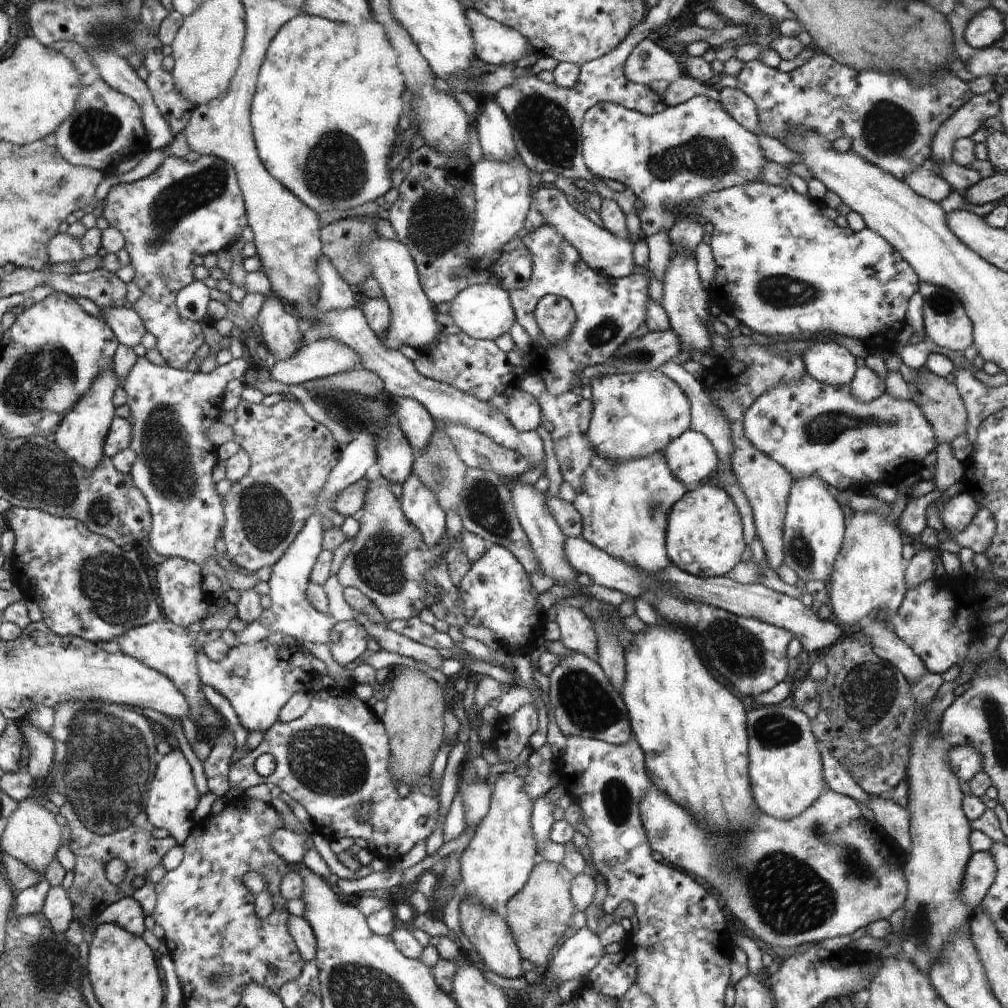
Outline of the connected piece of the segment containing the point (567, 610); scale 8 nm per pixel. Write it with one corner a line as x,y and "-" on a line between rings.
554,604
555,621
560,628
560,642
572,651
581,652
596,660
598,658
598,636
594,632
593,622
583,609

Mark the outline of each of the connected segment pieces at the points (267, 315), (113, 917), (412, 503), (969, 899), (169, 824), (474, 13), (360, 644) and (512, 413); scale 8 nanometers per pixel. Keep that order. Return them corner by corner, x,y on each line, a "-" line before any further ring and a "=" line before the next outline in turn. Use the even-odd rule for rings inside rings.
269,294
257,316
262,332
262,344
268,348
275,360
288,360
304,348
304,336
300,334
298,322
292,314
286,314
284,302
=
126,897
96,917
92,926
95,930
106,923
120,924
126,930
131,930
132,934
143,936
144,932
148,930
146,928
146,916
145,908
136,898
=
415,473
411,474
408,482
402,484
400,500
404,514
422,532
428,548
437,546
442,535
446,534
445,512
438,506
434,494
418,480
=
990,851
974,852
972,862
966,864
962,878
962,902
971,914
981,905
996,874
996,864
=
172,750
160,762
159,773
154,784
152,784
150,800
148,800
148,816
151,821
155,823
157,828
170,830
173,836
179,839
180,845
184,845
197,825
193,816
201,798
196,787
192,764
188,762
184,752
=
466,8
466,15
475,32
476,51
486,66
516,64
534,50
529,40
514,28
496,22
476,9
=
356,619
335,623
329,645
332,660
343,667
356,661
366,652
370,638
364,626
=
517,387
503,409
513,428
520,432
535,430
542,422
543,411
539,400

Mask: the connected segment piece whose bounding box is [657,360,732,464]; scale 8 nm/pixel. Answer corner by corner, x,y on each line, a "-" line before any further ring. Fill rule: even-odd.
676,360
668,361
657,370
674,379
683,388
684,394
692,402
692,430
704,434
710,440
720,462
730,464
732,462
730,424
724,412
712,404
712,399
701,385
701,381
696,380

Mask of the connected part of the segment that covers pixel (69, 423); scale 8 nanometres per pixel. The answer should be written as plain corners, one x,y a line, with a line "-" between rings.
108,372
102,378
98,378
92,386
92,390
82,397
82,400
76,404
76,408
72,409
64,418
64,422
60,425
58,432
55,434
56,442
76,462
82,466
88,467
88,470
96,470
98,466
102,466
102,462
107,458
107,438
111,433
113,422
116,420
116,403
114,402
116,392
120,388
120,380
116,372

